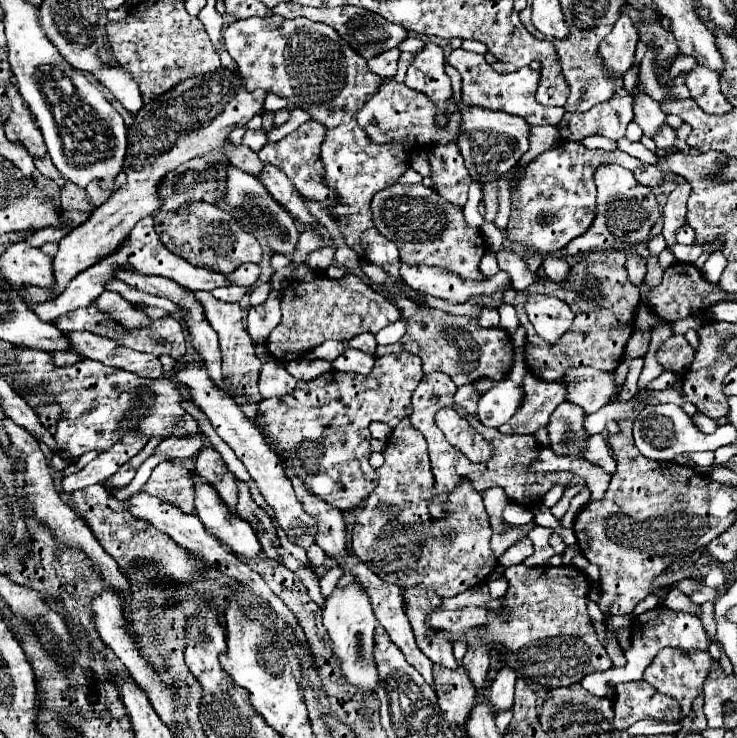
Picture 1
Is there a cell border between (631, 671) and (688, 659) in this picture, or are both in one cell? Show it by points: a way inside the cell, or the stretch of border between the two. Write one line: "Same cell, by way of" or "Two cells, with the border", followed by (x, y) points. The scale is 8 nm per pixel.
Two cells, with the border (643, 679), (644, 672), (648, 669), (648, 666), (652, 664), (660, 650), (664, 648), (676, 647), (684, 650), (708, 651)

